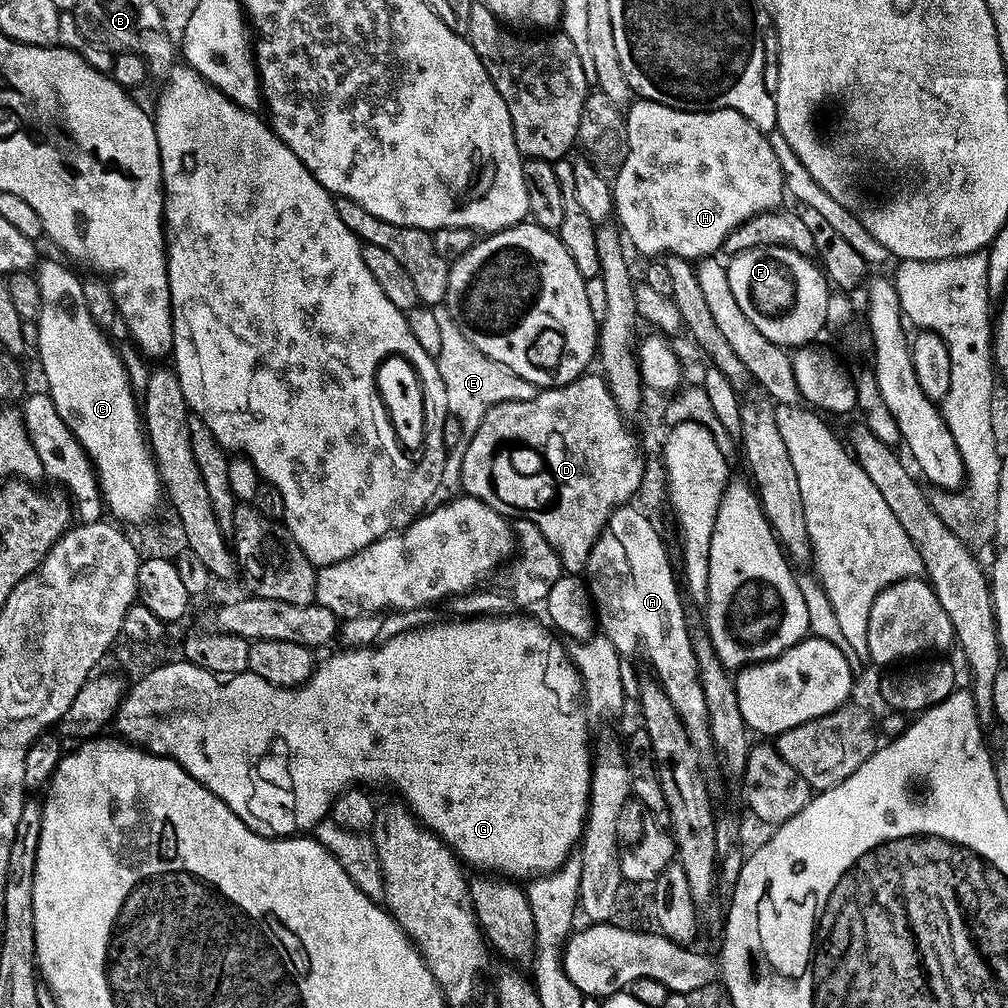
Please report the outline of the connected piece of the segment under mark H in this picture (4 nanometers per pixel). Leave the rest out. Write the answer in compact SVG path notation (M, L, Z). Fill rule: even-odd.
M637 99L626 112L628 153L624 157L623 164L614 174L613 185L613 209L615 217L629 242L642 254L660 256L668 253L689 260L698 260L713 255L714 250L719 251L724 244L730 230L739 226L746 218L753 217L760 212L769 212L771 208L781 207L786 200L786 191L782 170L779 169L778 159L770 148L767 135L754 127L744 115L729 108L712 109L708 112L687 112L684 109L662 106L653 100Z

